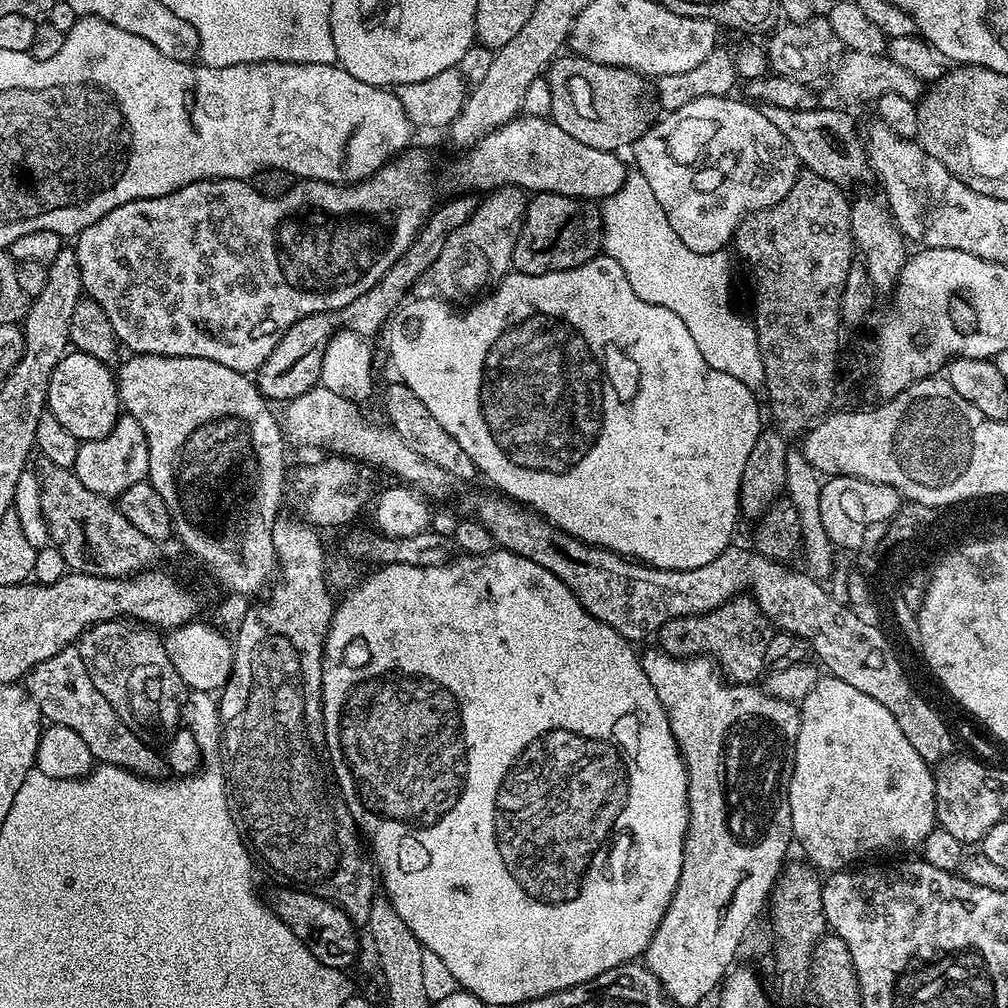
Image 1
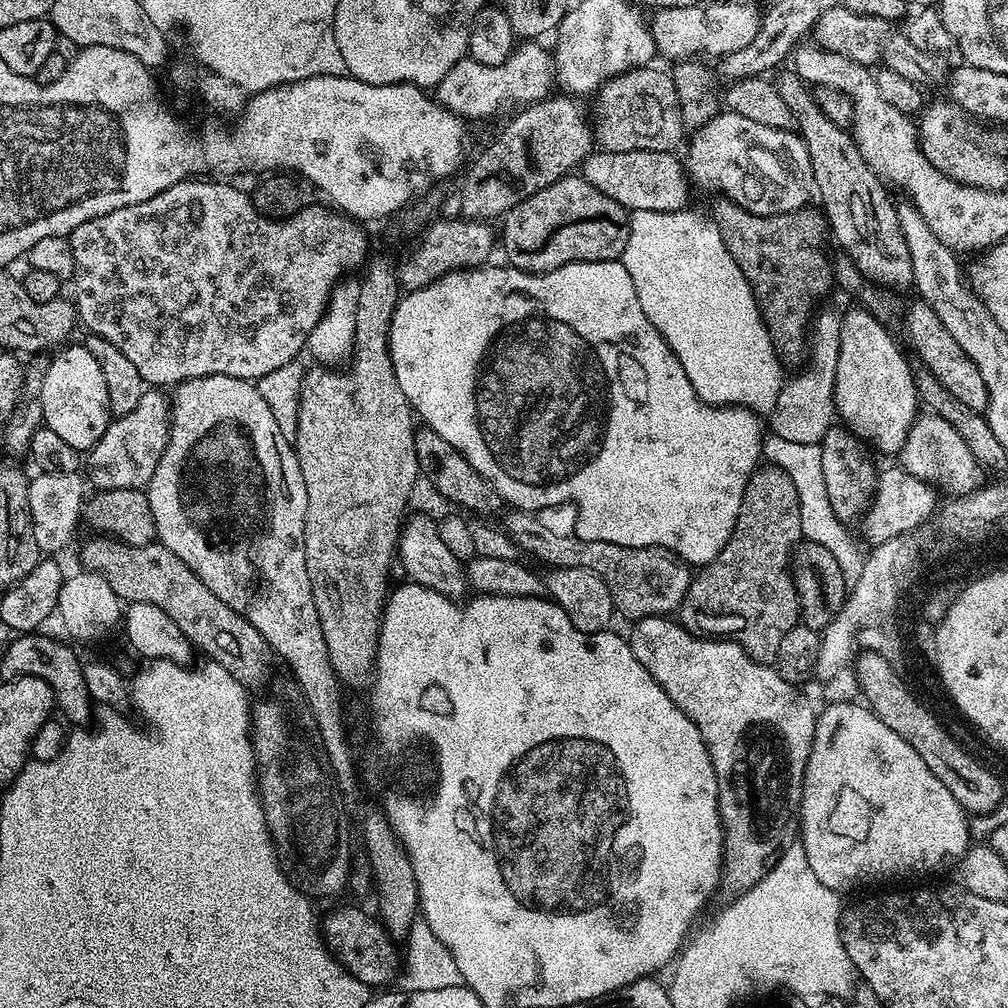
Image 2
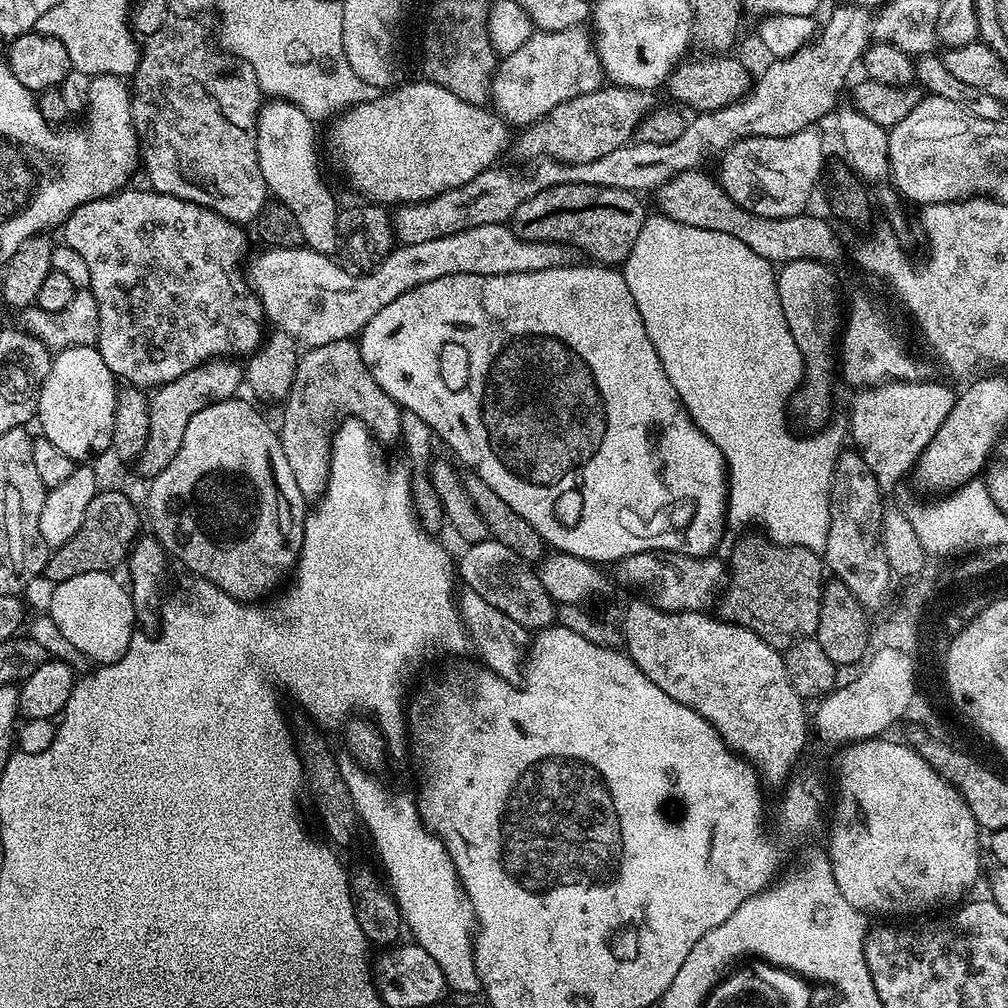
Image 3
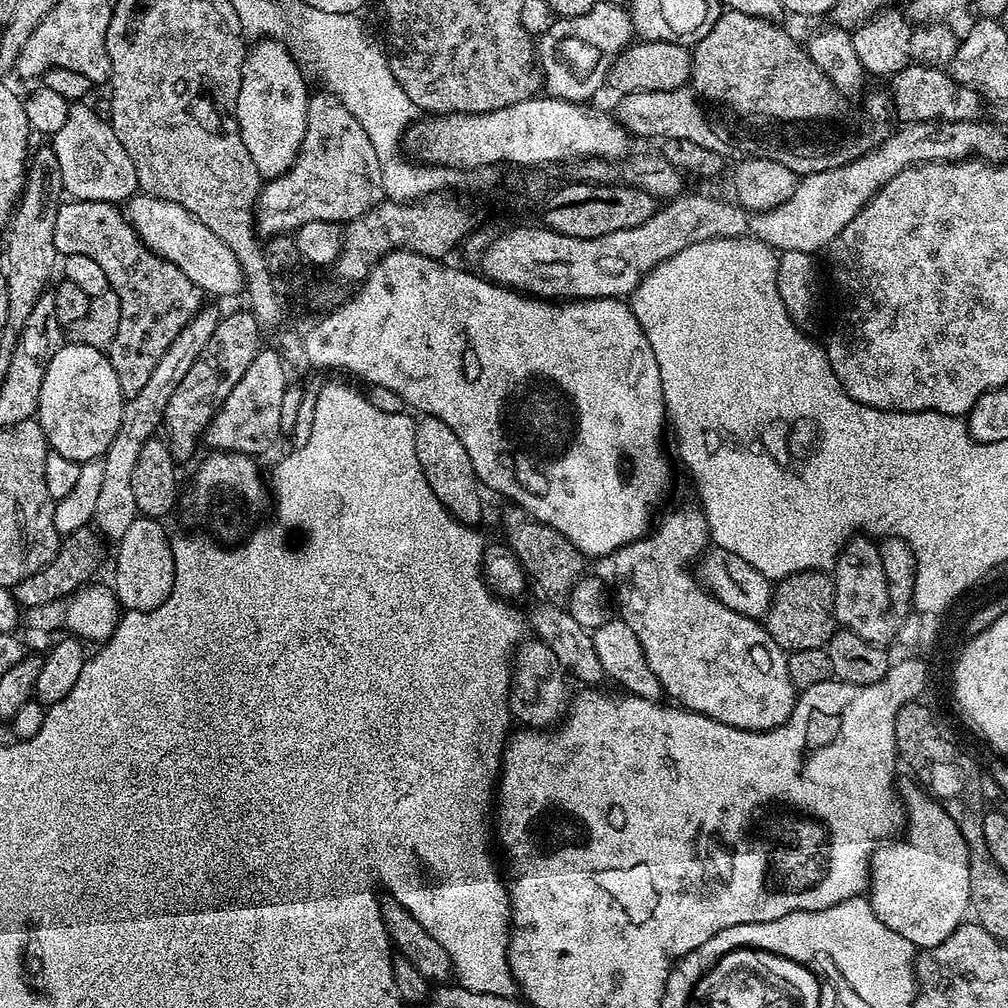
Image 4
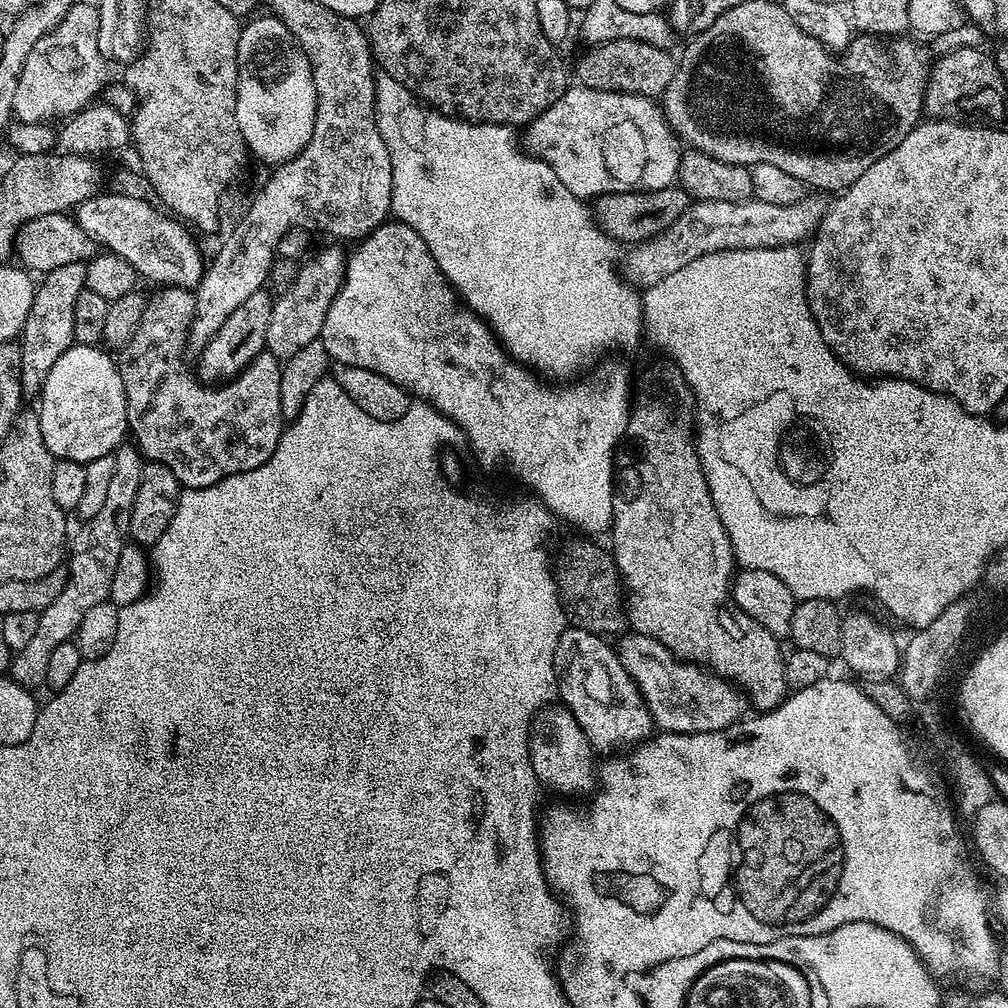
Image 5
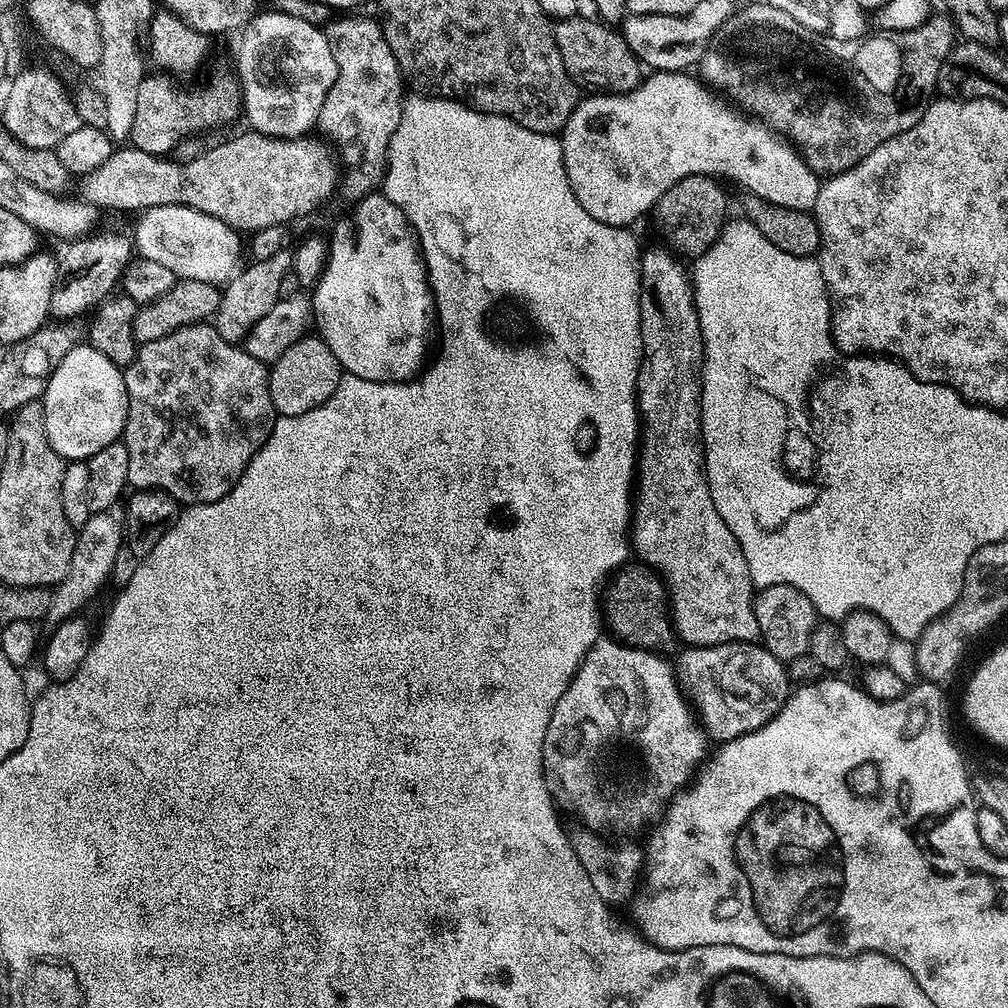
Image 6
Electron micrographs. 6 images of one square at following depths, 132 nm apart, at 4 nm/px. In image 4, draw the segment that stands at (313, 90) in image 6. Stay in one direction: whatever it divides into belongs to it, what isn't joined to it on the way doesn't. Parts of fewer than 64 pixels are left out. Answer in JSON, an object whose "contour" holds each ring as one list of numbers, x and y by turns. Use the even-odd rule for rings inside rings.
{"contour":[[264,38,255,44,257,45,253,50,251,47,251,50,245,55,236,117,240,133,246,142,246,148,254,159,255,168,259,170,263,179,269,180,287,172,300,152,302,138,305,137,306,132,310,87,308,88,306,84,308,80,303,69,293,58,289,49,285,47,283,41,276,38]]}

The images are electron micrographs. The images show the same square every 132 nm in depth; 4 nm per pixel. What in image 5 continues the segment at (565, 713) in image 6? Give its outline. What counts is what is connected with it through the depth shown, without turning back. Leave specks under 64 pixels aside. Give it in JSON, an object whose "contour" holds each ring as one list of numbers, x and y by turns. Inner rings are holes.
{"contour":[[565,627,556,647,556,670,562,674,558,680,558,694,563,703,574,714,578,726,586,734,593,749,612,748,615,744,635,746,643,744,653,735,654,725,650,710,644,705,644,695,638,690,634,678,626,674,615,647,605,637,587,632,585,628]]}

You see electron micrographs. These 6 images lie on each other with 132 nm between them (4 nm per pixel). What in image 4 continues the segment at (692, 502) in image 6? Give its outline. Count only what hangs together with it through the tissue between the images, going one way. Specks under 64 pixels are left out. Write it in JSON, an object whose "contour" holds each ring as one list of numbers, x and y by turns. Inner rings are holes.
{"contour":[[693,506,693,508,672,508,661,518,660,525,658,524,659,520,651,531,641,536,639,540,623,544,610,557,610,563,612,563,612,586,610,582,610,588,611,591,612,588,616,591,616,604,620,607,619,619,624,620,626,626,630,626,630,630,634,630,634,638,638,638,638,642,642,646,642,654,646,654,646,662,650,666,650,670,654,672,654,678,658,678,661,689,667,695,669,692,676,699,673,701,677,705,687,708,689,712,701,712,703,716,721,720,724,724,741,728,747,732,769,732,770,729,777,728,779,724,785,724,796,705,798,690,790,682,788,657,784,649,778,646,778,642,774,642,774,638,770,638,767,627,763,623,728,609,722,602,716,600,707,589,701,587,693,569,691,567,688,569,688,560,693,559,692,561,695,561,710,544,708,523,703,511,696,506]]}

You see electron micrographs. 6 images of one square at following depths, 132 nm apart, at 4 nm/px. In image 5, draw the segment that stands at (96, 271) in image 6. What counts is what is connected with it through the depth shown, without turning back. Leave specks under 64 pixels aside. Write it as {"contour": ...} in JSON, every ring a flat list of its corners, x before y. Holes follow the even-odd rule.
{"contour":[[81,262,57,264,49,272,43,273,42,279,36,284,34,302,30,306,30,314,26,318,24,331,18,337,20,353,22,354,22,390,26,394,39,394,44,388,46,374,50,374,50,366,66,354,66,350,74,343,74,310,78,302,78,294,86,287,86,267]]}

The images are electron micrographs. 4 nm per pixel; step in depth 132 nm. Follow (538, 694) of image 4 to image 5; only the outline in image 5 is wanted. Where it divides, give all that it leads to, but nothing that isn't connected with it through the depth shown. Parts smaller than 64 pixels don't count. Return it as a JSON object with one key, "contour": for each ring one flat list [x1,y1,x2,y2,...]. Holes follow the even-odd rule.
{"contour":[[553,702,536,713,532,720,532,733,528,735,528,749,532,769,543,787,545,784,560,796,580,796,597,787,598,772,594,764,592,768,594,749,572,711,563,703]]}

